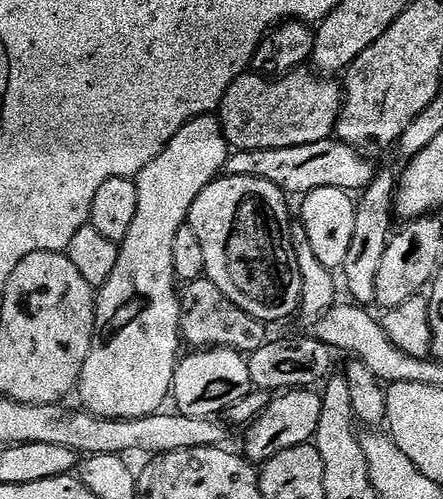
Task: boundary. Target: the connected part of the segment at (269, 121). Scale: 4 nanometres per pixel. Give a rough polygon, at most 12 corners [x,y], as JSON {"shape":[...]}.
{"shape":[[314,71],[237,77],[217,113],[252,152],[332,139],[343,93]]}

